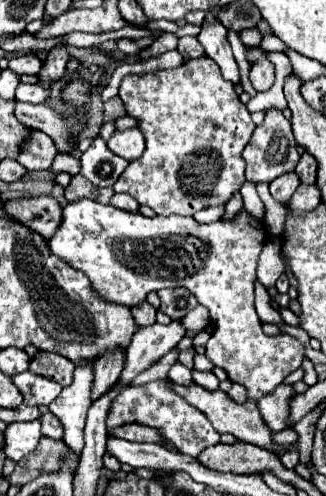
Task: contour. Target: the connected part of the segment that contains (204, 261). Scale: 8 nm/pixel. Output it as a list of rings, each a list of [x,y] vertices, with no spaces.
[[[78,200],[62,208],[62,222],[48,240],[54,256],[90,278],[92,288],[106,302],[136,306],[146,294],[162,288],[186,288],[208,308],[214,330],[206,344],[206,356],[228,372],[232,382],[248,388],[248,400],[272,392],[282,380],[300,368],[302,344],[288,336],[266,336],[254,308],[254,284],[260,252],[268,240],[264,220],[242,208],[232,220],[200,224],[184,216],[146,218],[94,200]]]

